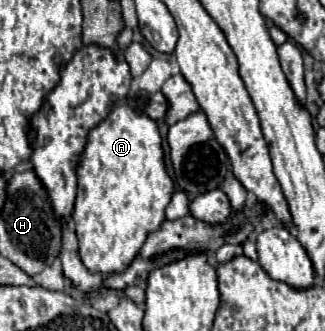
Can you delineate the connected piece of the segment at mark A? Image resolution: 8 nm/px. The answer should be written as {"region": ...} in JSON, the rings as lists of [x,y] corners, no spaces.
{"region":[[[128,96],[88,132],[88,144],[76,166],[78,194],[72,218],[80,244],[80,258],[90,272],[122,272],[140,252],[146,236],[164,220],[174,182],[166,170],[158,124],[144,112],[144,96]]]}

